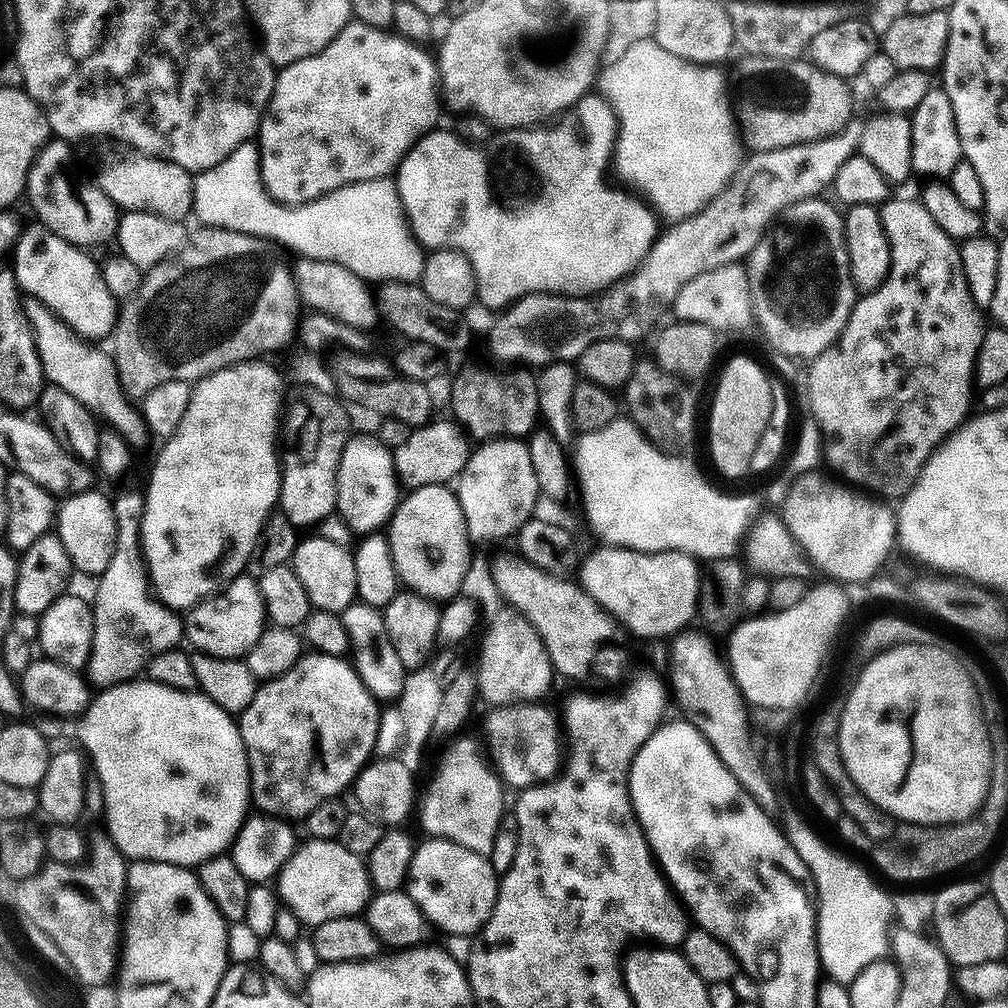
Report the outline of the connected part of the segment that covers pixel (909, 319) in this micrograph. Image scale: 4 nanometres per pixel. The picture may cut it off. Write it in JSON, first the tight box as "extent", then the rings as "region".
{"extent":[808,198,985,498],"region":[[[889,198],[879,205],[878,211],[882,226],[886,230],[886,238],[890,246],[890,258],[892,259],[888,277],[885,278],[884,285],[881,288],[865,293],[857,301],[855,307],[852,308],[851,318],[847,320],[839,339],[811,361],[812,368],[808,376],[808,400],[810,402],[810,414],[820,425],[822,456],[826,464],[828,460],[829,466],[833,468],[831,471],[841,481],[847,482],[857,489],[867,490],[877,497],[896,496],[895,498],[900,498],[912,487],[912,483],[916,481],[925,461],[936,451],[941,442],[949,433],[956,431],[965,420],[969,419],[970,411],[968,412],[968,407],[974,404],[976,355],[978,354],[978,346],[984,337],[985,325],[980,324],[981,309],[974,302],[974,298],[966,286],[959,247],[954,243],[952,237],[947,236],[942,230],[942,226],[938,226],[938,222],[934,222],[934,218],[930,218],[930,214],[920,205],[919,199],[895,200],[895,198]]]}

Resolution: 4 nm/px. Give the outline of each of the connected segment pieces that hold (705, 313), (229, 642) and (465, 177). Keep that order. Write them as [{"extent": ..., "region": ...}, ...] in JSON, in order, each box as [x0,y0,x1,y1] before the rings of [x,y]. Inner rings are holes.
[{"extent":[674,263,753,332],"region":[[[743,263],[727,264],[718,270],[698,274],[690,282],[680,285],[680,293],[674,298],[676,312],[681,321],[704,324],[713,330],[740,332],[753,327],[752,287],[748,285],[748,269]],[[721,328],[721,329],[720,329]]]},{"extent":[186,574,266,658],"region":[[[241,574],[219,592],[201,600],[187,613],[186,640],[195,651],[222,658],[244,658],[258,642],[266,627],[264,603],[259,583],[251,575]]]},{"extent":[394,94,646,309],"region":[[[589,94],[573,104],[567,112],[555,121],[553,128],[548,126],[529,126],[508,130],[503,133],[500,144],[489,143],[488,156],[480,146],[473,146],[465,142],[455,131],[440,132],[433,130],[422,137],[400,161],[400,167],[394,176],[394,183],[400,191],[400,201],[404,203],[404,212],[408,217],[411,230],[416,240],[425,249],[455,248],[472,264],[476,275],[476,295],[481,305],[489,309],[507,306],[533,292],[550,292],[561,296],[591,297],[593,294],[603,293],[617,285],[621,280],[632,275],[640,267],[644,258],[646,243],[644,244],[644,224],[640,220],[627,220],[624,217],[625,198],[612,188],[603,184],[604,171],[609,171],[610,161],[614,156],[616,116],[609,107],[608,101],[596,94]]]}]

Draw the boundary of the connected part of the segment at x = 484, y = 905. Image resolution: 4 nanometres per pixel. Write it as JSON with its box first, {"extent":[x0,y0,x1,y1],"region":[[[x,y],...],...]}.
{"extent":[406,838,498,936],"region":[[[439,838],[425,839],[425,844],[417,843],[412,853],[410,870],[406,881],[406,891],[410,898],[422,910],[429,925],[441,928],[444,932],[453,932],[456,936],[468,936],[480,931],[484,923],[490,918],[496,901],[498,887],[498,873],[492,868],[487,856],[478,854],[474,850],[466,850],[466,846],[458,846],[453,840]]]}

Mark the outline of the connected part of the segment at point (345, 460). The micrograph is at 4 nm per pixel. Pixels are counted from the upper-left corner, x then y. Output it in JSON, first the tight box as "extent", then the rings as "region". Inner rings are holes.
{"extent":[336,435,402,533],"region":[[[353,435],[342,450],[340,469],[336,475],[336,512],[339,519],[353,533],[375,533],[391,521],[401,496],[402,488],[398,483],[396,462],[390,448],[379,444],[372,436]]]}

